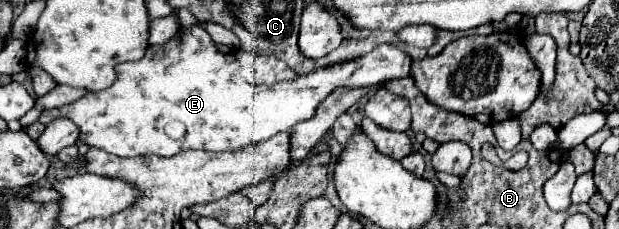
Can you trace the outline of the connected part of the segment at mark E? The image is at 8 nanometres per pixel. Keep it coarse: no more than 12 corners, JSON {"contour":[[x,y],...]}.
{"contour":[[199,25],[47,109],[119,157],[239,151],[337,87],[409,75],[379,45],[251,85]]}

